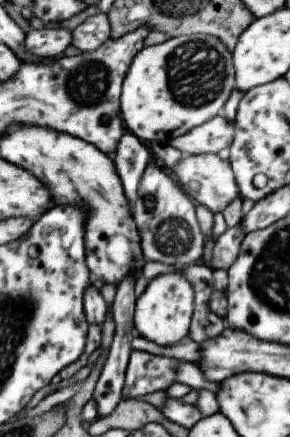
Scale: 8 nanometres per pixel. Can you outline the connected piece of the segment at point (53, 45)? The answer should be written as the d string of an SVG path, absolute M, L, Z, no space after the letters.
M66 28L32 29L25 36L25 51L39 59L57 57L72 45L71 32L72 30Z

